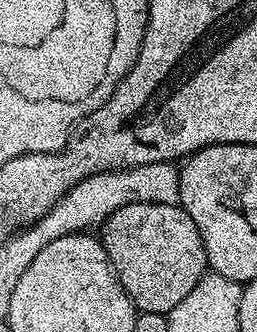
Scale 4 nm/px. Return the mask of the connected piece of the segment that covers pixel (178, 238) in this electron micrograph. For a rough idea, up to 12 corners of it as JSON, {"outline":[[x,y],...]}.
{"outline":[[127,204],[103,223],[117,281],[168,316],[209,261],[181,205]]}

